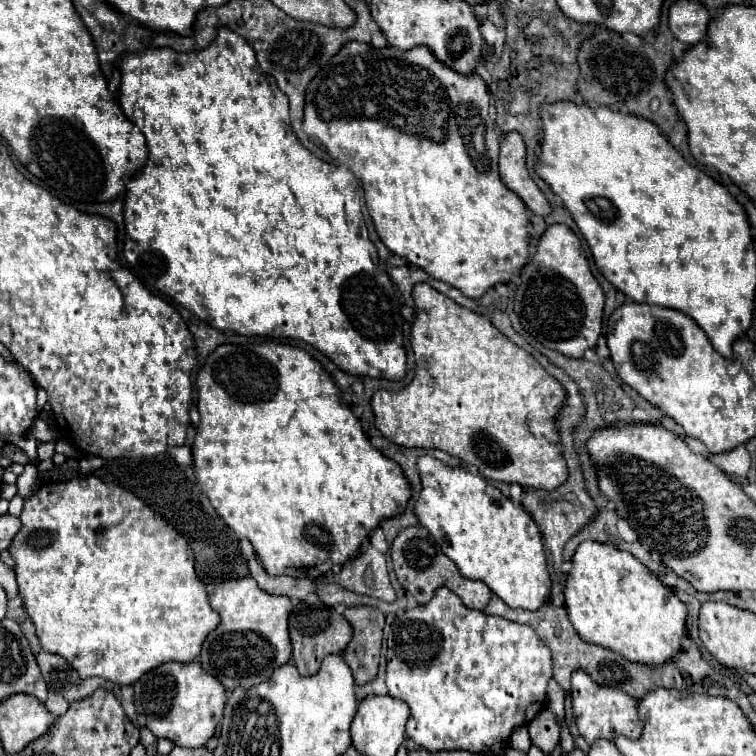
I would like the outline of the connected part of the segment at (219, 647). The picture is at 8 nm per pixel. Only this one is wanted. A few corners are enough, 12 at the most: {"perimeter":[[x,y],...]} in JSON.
{"perimeter":[[252,577],[210,593],[200,665],[226,691],[290,659],[288,597]]}

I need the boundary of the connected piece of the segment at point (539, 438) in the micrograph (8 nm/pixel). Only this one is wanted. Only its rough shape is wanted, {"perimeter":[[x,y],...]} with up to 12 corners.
{"perimeter":[[412,291],[380,433],[554,491],[564,389],[486,317]]}

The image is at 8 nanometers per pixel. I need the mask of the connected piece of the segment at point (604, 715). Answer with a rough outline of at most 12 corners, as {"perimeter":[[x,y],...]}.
{"perimeter":[[580,669],[570,677],[580,735],[638,739],[636,699],[598,687]]}

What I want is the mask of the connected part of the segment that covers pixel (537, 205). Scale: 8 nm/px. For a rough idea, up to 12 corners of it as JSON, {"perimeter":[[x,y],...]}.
{"perimeter":[[520,133],[500,145],[500,177],[530,211],[550,205],[526,169]]}

